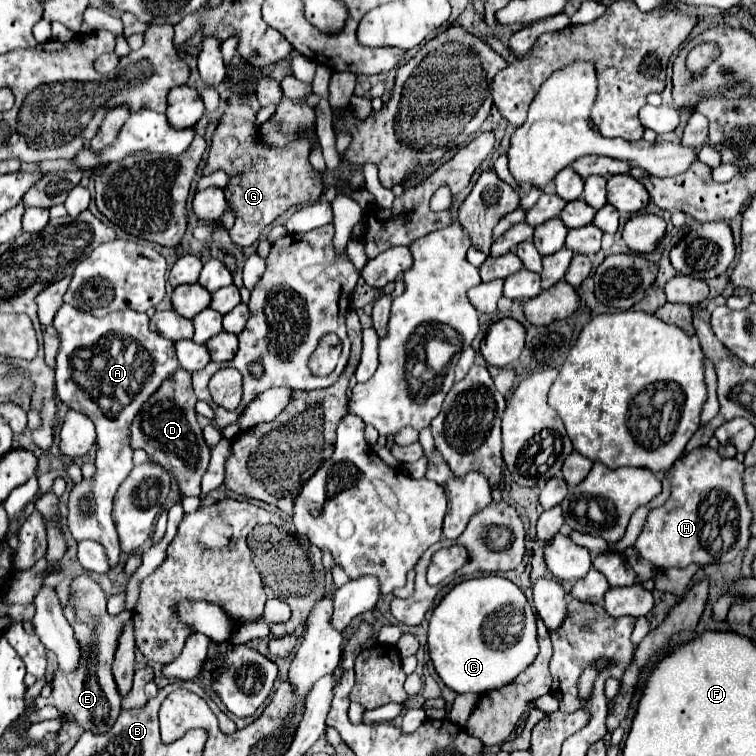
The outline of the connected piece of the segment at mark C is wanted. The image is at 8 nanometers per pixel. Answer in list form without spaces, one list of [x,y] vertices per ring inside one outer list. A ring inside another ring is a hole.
[[[500,576],[472,578],[454,586],[432,612],[428,652],[442,682],[454,692],[484,694],[510,684],[538,656],[536,614],[524,592]]]

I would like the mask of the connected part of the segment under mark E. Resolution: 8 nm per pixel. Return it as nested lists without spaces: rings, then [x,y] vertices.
[[[78,576],[72,582],[72,594],[70,594],[70,602],[64,608],[64,616],[70,622],[70,626],[74,628],[76,638],[80,640],[80,646],[84,648],[82,652],[82,660],[76,672],[72,674],[64,674],[60,668],[56,670],[56,678],[52,682],[54,692],[44,698],[39,695],[33,701],[33,709],[39,711],[47,705],[56,706],[58,712],[66,718],[66,720],[74,720],[76,726],[80,726],[86,732],[106,732],[108,728],[112,728],[112,724],[116,722],[120,710],[122,710],[122,696],[116,688],[114,676],[112,676],[112,660],[114,660],[114,652],[116,652],[116,644],[118,644],[118,636],[122,632],[122,626],[130,620],[130,612],[124,610],[118,616],[110,616],[106,612],[106,594],[104,590],[88,576]]]

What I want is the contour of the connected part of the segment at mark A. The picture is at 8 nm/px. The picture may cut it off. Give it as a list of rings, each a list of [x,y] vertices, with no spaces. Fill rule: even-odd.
[[[62,304],[54,318],[54,328],[62,336],[58,360],[56,360],[56,392],[60,400],[76,412],[86,414],[98,432],[98,456],[96,456],[96,476],[90,480],[82,480],[74,486],[70,492],[68,502],[68,528],[76,540],[94,540],[100,542],[106,548],[110,570],[116,568],[120,560],[120,542],[116,536],[116,528],[112,522],[112,498],[122,484],[122,480],[132,470],[132,448],[128,444],[128,426],[134,420],[136,412],[142,408],[142,404],[152,396],[160,384],[174,374],[178,368],[174,342],[166,340],[164,336],[152,332],[148,328],[150,318],[142,312],[122,310],[122,312],[110,312],[104,318],[96,318],[90,312],[78,312],[78,308],[72,308],[68,304]]]

